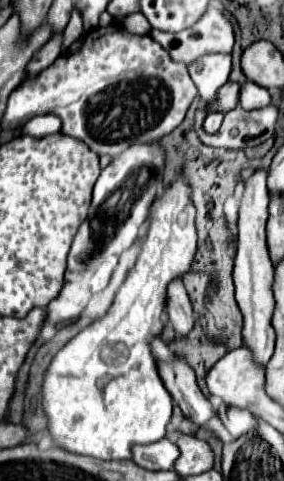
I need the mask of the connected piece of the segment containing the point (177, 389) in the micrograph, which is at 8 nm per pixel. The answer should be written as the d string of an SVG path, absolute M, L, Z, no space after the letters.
M176 357L172 363L158 363L158 371L184 417L188 417L196 425L208 425L210 419L216 417L216 407L200 391L196 377L184 359Z

